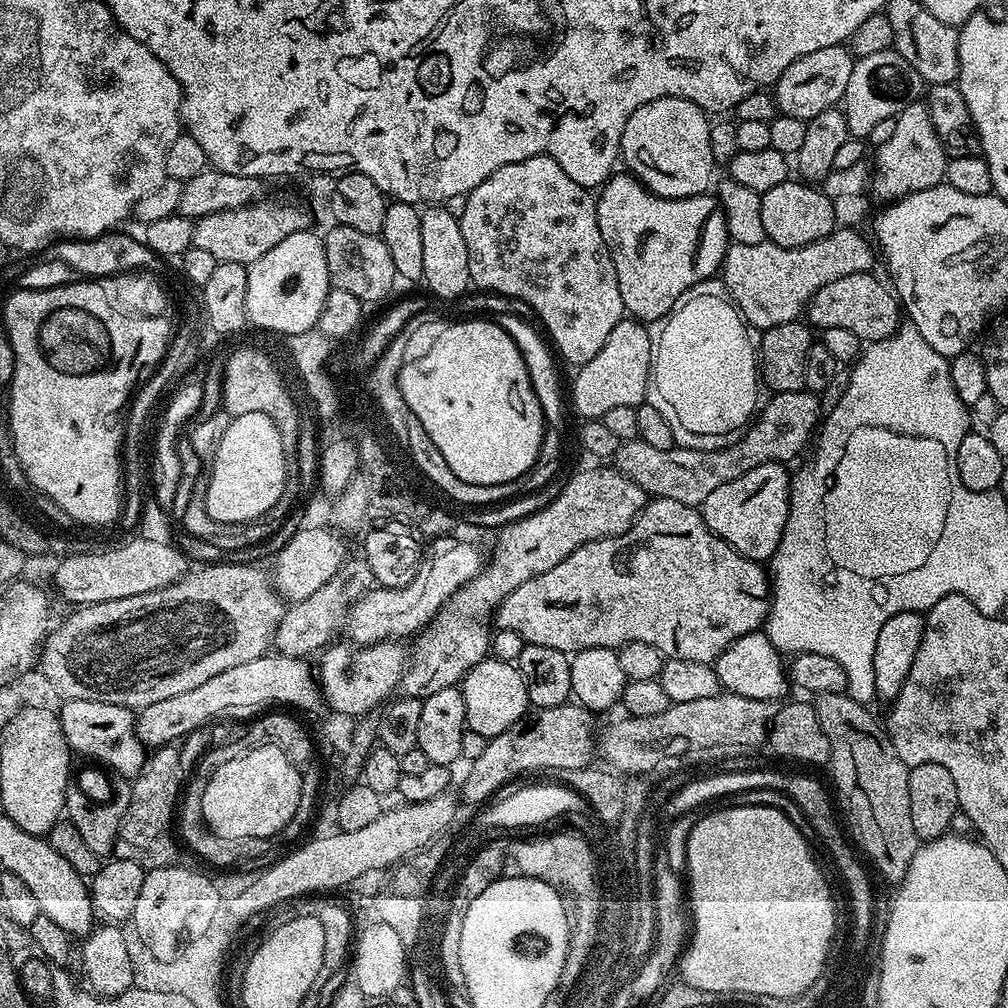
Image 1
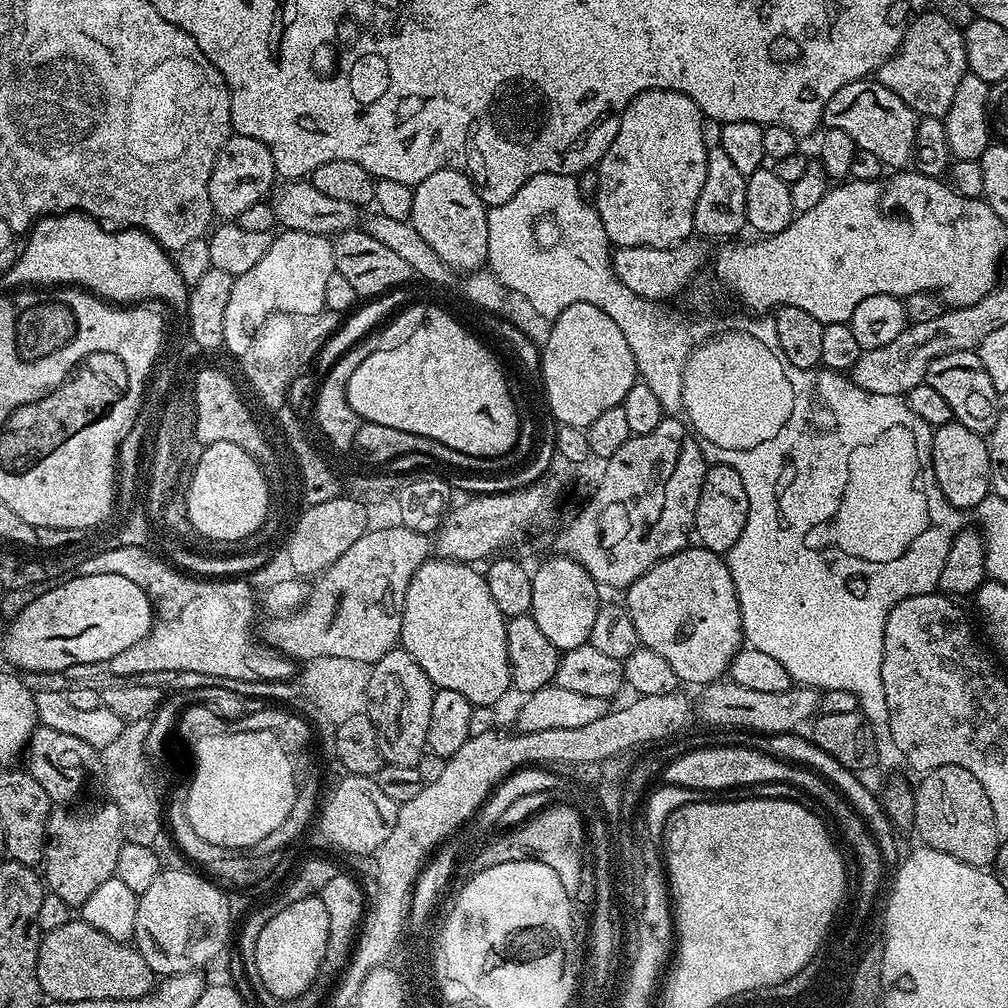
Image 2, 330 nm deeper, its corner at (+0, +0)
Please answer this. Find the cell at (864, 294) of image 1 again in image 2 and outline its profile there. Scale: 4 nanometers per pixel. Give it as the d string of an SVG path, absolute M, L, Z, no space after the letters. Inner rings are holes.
M979 351L951 352L934 358L926 370L924 379L927 384L934 386L946 403L950 406L953 420L957 420L966 430L986 434L994 430L994 422L1002 411L1001 393L996 391L994 382L990 382L990 374L986 374L986 366L982 366Z

